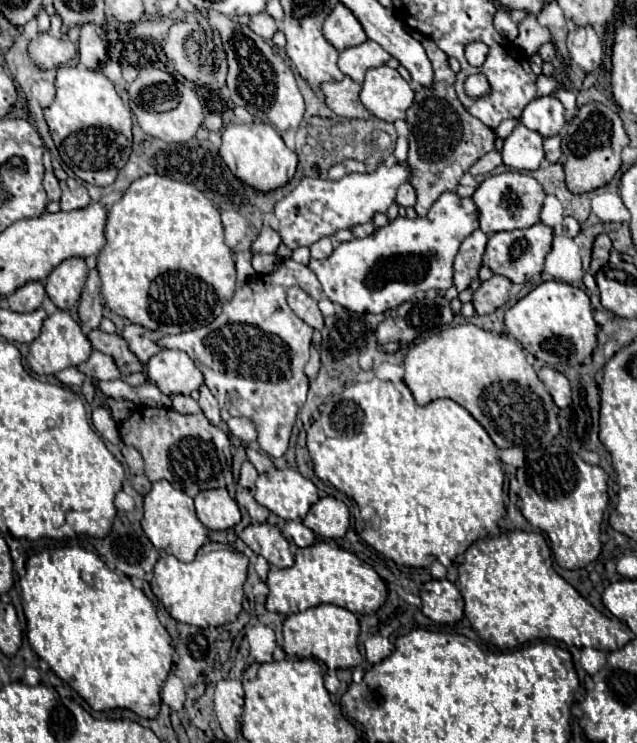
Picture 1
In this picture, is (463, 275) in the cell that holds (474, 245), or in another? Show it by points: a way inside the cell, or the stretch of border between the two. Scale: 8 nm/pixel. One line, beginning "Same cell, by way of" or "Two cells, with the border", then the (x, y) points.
Same cell, by way of (474, 259)

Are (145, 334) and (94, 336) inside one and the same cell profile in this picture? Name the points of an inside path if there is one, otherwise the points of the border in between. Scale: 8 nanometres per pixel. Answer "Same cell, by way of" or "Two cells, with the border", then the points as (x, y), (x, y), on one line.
Two cells, with the border (121, 334), (122, 337), (124, 337), (125, 342), (128, 342), (128, 345), (130, 346), (132, 353), (136, 355), (136, 357), (145, 366)

